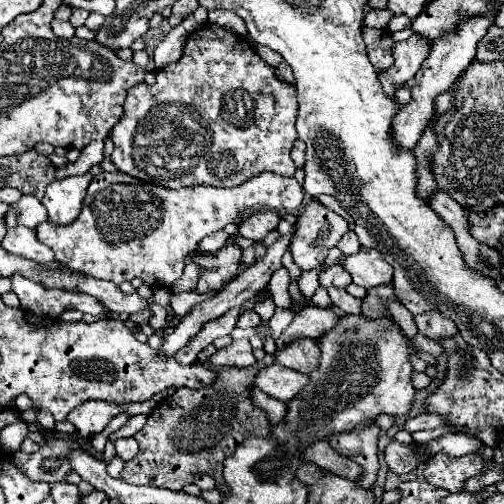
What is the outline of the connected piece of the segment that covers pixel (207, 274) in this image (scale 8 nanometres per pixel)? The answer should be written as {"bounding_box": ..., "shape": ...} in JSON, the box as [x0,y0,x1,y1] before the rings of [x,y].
{"bounding_box":[194,246,242,294],"shape":[[[228,246],[228,248],[220,248],[216,254],[198,254],[194,258],[196,264],[202,266],[202,276],[198,280],[198,294],[206,294],[214,288],[224,286],[228,280],[234,280],[240,270],[240,254],[242,250],[238,246]]]}

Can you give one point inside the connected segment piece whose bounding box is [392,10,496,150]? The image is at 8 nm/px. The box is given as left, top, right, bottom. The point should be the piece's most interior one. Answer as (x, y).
(451, 53)

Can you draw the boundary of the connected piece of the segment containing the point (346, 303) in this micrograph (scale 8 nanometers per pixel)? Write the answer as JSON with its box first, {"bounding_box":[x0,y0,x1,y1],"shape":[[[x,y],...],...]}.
{"bounding_box":[327,286,362,314],"shape":[[[334,286],[328,288],[327,291],[331,296],[332,304],[342,311],[350,314],[359,314],[361,312],[362,299],[355,298],[345,289],[336,288]]]}

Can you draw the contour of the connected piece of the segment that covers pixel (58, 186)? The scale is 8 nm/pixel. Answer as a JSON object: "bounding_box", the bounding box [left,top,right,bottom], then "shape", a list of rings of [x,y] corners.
{"bounding_box":[42,172,92,224],"shape":[[[86,172],[82,176],[54,180],[44,194],[42,204],[48,210],[48,216],[56,224],[70,224],[78,218],[82,210],[82,200],[86,196],[86,188],[92,182],[92,174]]]}

